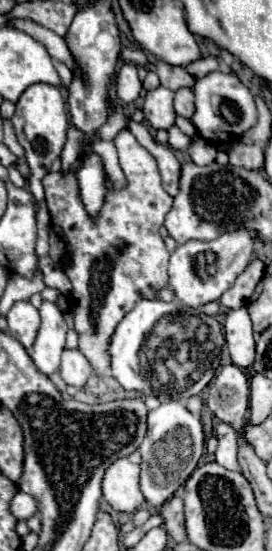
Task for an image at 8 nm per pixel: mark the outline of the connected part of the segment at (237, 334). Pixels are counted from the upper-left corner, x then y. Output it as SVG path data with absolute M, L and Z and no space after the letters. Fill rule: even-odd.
M236 308L226 314L224 320L224 334L226 334L226 344L232 356L232 362L240 368L252 366L252 356L254 356L254 338L252 338L252 322L248 316L248 310Z

